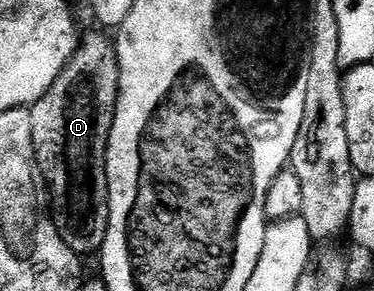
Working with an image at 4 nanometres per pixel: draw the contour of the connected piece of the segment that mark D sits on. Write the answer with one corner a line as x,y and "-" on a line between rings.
87,35
82,36
79,50
75,52
75,58
68,63
66,69
57,77
57,81
53,81
53,85
49,89
49,93
45,93
45,97
41,97
36,101
34,107
30,108
31,120
33,121
33,149
35,150
35,160
39,163
39,171
42,173
49,192
49,203
53,208
55,216
55,224
59,226
59,231
63,235
65,245
69,245
69,249
73,249
75,254
80,257
86,257
100,250
107,236
109,229
109,185
107,184
107,146
109,145
109,137
113,129
113,121
115,120
115,106
119,100
119,54
115,51
116,40
111,39
107,35

